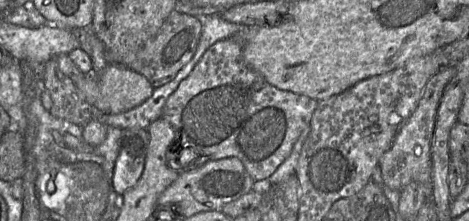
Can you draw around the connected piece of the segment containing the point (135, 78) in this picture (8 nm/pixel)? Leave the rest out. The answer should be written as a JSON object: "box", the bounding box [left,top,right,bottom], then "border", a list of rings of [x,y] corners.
{"box":[75,64,154,114],"border":[[[108,64],[101,73],[86,73],[82,79],[75,81],[75,85],[97,113],[107,114],[131,110],[150,98],[154,92],[153,85],[145,76],[119,64]]]}

